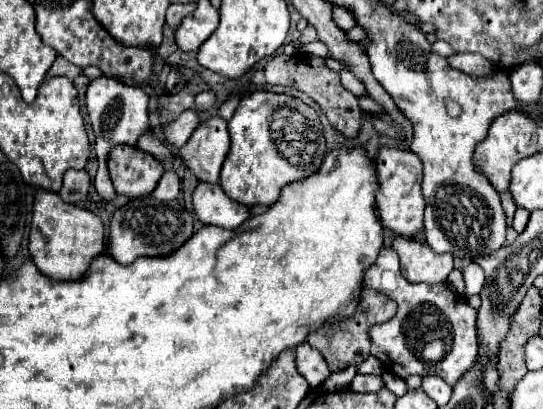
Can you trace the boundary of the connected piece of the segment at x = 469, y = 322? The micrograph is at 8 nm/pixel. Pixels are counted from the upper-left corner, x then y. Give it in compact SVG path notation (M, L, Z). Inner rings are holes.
M382 248L376 262L364 272L364 286L372 286L390 294L398 300L398 314L370 328L372 348L370 354L376 356L386 370L400 374L402 378L410 374L430 376L436 374L454 386L466 372L470 372L478 362L478 342L476 342L476 310L468 306L466 298L456 296L446 282L442 284L410 284L398 266L398 254L392 248ZM438 340L438 360L430 360L424 354L426 344Z

